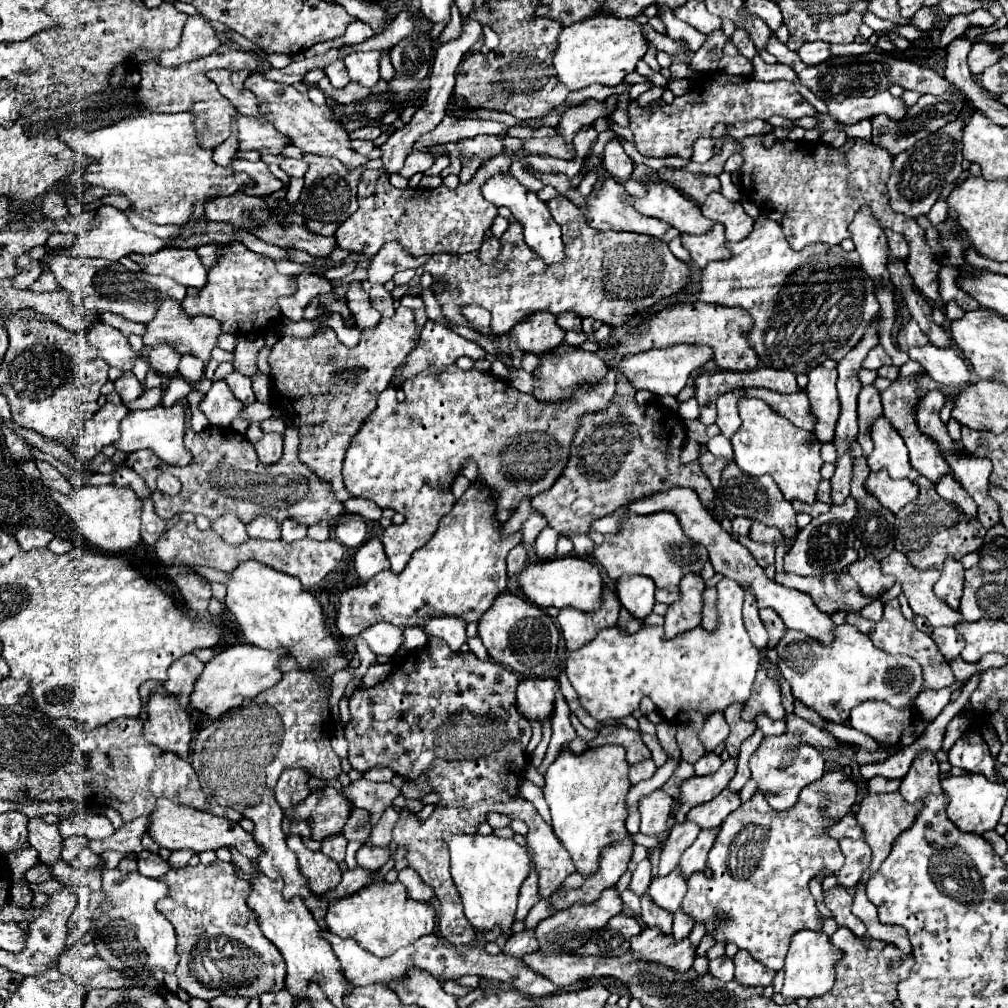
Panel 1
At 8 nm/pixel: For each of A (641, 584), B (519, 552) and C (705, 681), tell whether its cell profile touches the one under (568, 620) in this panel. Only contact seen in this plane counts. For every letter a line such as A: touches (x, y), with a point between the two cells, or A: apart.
A: touches (618, 599)
B: apart
C: touches (592, 639)

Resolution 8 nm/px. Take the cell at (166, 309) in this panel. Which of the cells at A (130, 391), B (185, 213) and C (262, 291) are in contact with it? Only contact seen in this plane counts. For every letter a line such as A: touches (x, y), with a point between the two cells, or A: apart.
A: apart
B: apart
C: touches (202, 315)

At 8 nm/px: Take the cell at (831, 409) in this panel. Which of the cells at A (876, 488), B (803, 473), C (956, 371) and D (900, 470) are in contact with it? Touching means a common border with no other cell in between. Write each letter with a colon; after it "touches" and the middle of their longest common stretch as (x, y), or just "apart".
A: apart
B: touches (816, 438)
C: apart
D: apart

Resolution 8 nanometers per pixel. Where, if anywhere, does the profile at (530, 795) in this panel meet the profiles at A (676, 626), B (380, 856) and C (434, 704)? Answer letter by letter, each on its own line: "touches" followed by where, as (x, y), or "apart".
A: apart
B: apart
C: touches (532, 804)

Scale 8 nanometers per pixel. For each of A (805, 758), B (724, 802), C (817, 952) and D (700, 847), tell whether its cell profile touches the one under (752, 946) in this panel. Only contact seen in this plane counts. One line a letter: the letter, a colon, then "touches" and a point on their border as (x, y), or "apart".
A: touches (797, 798)
B: touches (729, 814)
C: touches (793, 936)
D: touches (706, 856)

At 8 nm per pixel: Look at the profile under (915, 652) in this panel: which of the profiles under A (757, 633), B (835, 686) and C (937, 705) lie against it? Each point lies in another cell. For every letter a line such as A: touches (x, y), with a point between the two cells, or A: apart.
A: apart
B: touches (886, 651)
C: touches (939, 688)

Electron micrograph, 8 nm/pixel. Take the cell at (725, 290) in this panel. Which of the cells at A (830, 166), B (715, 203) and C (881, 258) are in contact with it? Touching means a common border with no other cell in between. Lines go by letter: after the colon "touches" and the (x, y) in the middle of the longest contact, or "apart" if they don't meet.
A: touches (806, 245)
B: touches (744, 237)
C: touches (863, 270)

